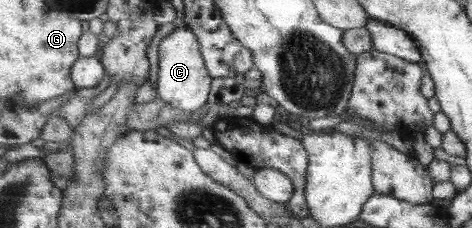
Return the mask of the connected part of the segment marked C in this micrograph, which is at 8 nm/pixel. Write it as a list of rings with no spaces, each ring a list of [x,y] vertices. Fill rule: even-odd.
[[[185,24],[178,26],[174,31],[163,38],[159,50],[159,76],[157,81],[158,96],[173,108],[179,108],[183,112],[195,112],[207,104],[211,94],[213,77],[203,60],[201,44],[195,32]]]

